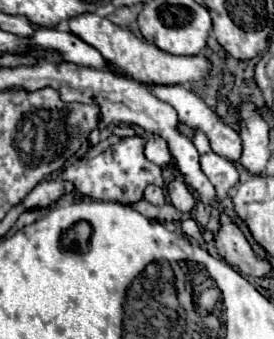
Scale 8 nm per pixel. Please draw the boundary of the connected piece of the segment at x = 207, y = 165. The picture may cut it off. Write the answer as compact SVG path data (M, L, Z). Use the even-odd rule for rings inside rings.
M207 152L201 156L201 170L211 180L217 190L217 196L223 200L229 190L239 182L239 172L227 158L221 158L215 152Z

